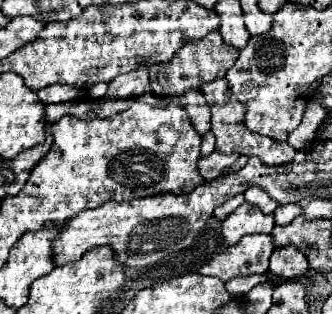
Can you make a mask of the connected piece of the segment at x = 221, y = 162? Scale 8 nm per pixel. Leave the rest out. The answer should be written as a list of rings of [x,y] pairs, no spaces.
[[[213,151],[209,157],[201,157],[201,159],[199,159],[197,169],[199,169],[201,175],[203,175],[203,173],[213,173],[213,175],[217,175],[217,173],[221,173],[227,165],[233,165],[237,159],[239,159],[237,153],[223,155],[223,153]]]

